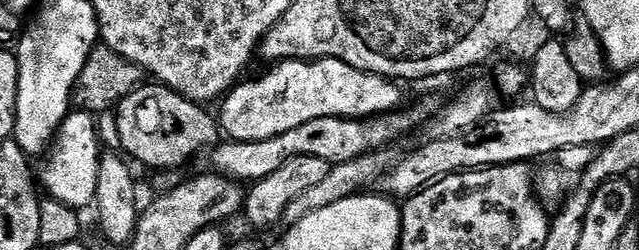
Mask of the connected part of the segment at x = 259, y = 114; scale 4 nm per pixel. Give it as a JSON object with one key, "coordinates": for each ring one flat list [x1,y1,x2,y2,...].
{"coordinates":[[288,59,269,70,251,83,239,82,221,100,220,127,227,140,268,141,319,117,373,119,403,106,401,86,395,80,361,71,339,59]]}

